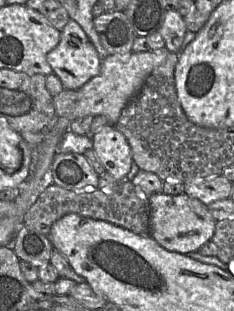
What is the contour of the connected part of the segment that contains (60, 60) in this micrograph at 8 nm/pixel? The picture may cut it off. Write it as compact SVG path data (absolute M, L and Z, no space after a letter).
M73 19L60 31L59 44L47 54L47 62L64 89L79 90L101 71L102 61L96 48Z

